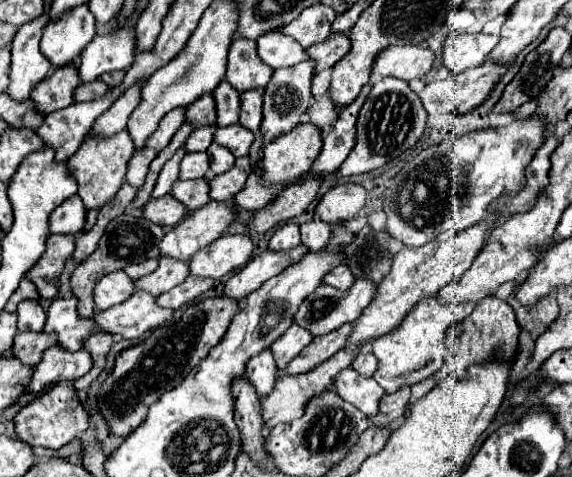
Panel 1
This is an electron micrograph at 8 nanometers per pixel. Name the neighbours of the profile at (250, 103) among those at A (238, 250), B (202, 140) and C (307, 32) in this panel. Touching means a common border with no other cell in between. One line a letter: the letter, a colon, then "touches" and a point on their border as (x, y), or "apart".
A: apart
B: apart
C: apart

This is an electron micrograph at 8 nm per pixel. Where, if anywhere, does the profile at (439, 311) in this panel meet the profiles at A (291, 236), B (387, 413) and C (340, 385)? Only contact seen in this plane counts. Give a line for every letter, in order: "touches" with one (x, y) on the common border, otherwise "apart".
A: apart
B: touches (396, 390)
C: touches (378, 384)

